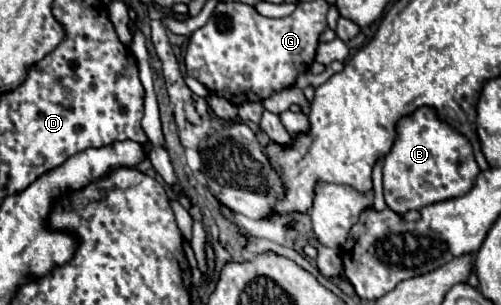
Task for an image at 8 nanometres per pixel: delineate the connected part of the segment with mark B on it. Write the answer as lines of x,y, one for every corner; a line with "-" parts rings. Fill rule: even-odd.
419,108
397,124
397,142
383,162
385,202
391,210
397,210
397,214
419,210
421,206
465,194
477,174
479,166
469,140
451,126
445,126
433,110

